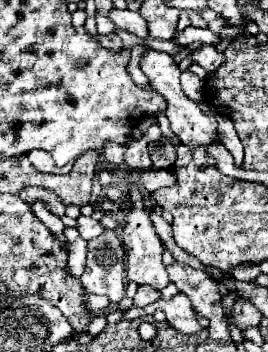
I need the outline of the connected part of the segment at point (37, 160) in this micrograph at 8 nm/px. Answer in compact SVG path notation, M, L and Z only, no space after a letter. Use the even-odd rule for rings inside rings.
M32 150L28 152L28 160L32 162L32 166L38 170L38 172L52 172L52 174L66 174L70 170L70 166L64 166L64 168L58 168L52 160L52 156L44 150Z

